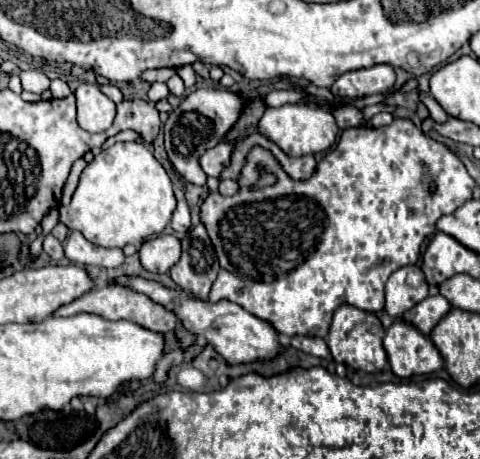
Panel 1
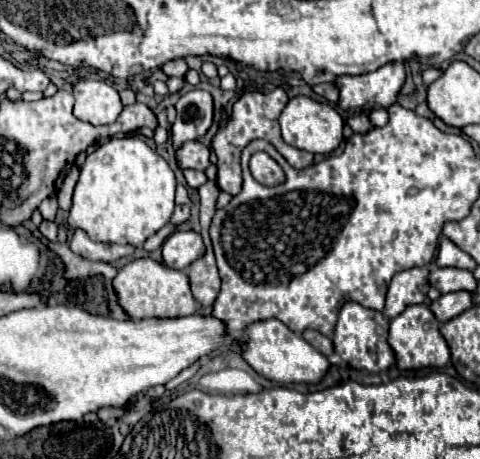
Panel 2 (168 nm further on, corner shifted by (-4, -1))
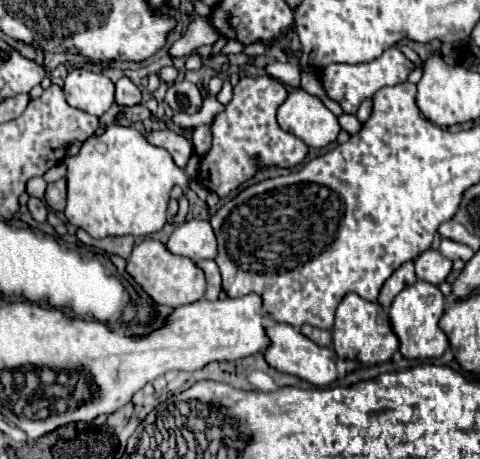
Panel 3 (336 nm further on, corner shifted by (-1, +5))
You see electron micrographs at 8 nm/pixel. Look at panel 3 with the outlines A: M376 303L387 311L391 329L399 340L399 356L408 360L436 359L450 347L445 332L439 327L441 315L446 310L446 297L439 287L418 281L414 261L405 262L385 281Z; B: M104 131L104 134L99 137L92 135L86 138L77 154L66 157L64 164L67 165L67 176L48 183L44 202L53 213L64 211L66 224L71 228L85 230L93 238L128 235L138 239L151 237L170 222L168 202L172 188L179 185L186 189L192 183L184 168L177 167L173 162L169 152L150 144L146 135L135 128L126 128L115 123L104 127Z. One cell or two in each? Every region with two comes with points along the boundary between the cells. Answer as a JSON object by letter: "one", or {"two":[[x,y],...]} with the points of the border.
{"A":{"two":[[417,281],[407,285],[392,300],[387,312]]},"B":{"two":[[66,177],[67,191],[64,210]]}}

